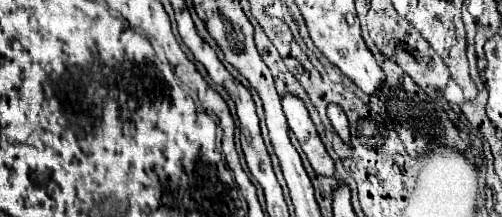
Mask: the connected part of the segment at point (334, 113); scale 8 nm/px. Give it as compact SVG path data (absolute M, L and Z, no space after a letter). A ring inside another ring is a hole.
M330 104L328 106L328 118L330 118L334 130L338 132L338 136L342 138L342 142L348 144L350 142L350 132L348 132L348 118L346 118L344 110L338 104Z

